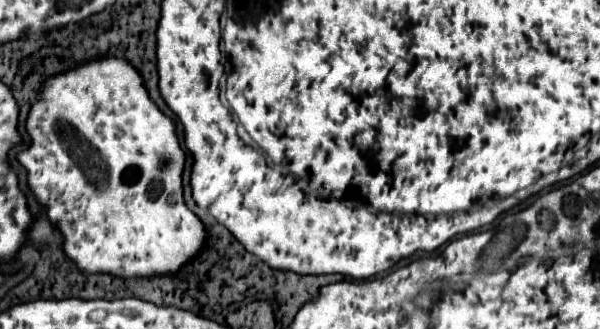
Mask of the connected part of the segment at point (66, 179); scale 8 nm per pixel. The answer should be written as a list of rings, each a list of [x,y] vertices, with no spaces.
[[[111,54],[87,60],[85,64],[75,66],[73,70],[67,70],[65,74],[55,74],[45,82],[41,88],[41,94],[37,96],[37,102],[31,104],[27,122],[25,122],[27,134],[31,138],[31,144],[17,154],[17,162],[27,172],[27,186],[35,194],[37,202],[45,208],[47,218],[51,226],[61,236],[61,248],[67,258],[71,258],[81,272],[87,274],[113,274],[121,278],[153,278],[157,274],[177,274],[197,250],[203,250],[205,246],[205,224],[193,214],[185,200],[183,200],[183,168],[185,168],[185,152],[181,150],[179,138],[177,138],[177,126],[175,122],[165,116],[157,104],[149,98],[149,92],[145,90],[145,82],[141,78],[141,72],[129,64],[127,58],[117,58]]]

